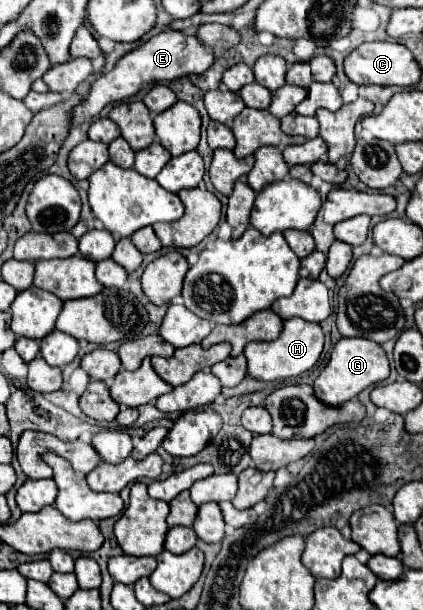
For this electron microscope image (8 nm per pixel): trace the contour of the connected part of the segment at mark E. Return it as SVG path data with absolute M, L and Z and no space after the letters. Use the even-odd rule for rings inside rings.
M166 29L160 35L148 39L138 49L124 55L112 71L104 73L100 79L96 79L92 83L86 99L74 109L72 125L78 125L78 123L86 121L88 117L96 117L108 103L126 101L150 85L172 81L172 79L178 79L178 77L184 77L190 73L204 73L214 63L214 59L216 59L214 53L208 51L206 45L202 41L198 41L194 35L186 35L176 29Z

